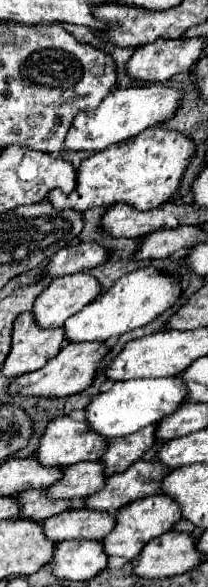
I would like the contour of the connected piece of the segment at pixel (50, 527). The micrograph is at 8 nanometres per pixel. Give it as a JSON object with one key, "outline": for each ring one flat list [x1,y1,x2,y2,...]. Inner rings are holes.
{"outline":[[65,510,41,522,45,536,51,542,61,540,101,540,115,526,115,518,109,512,97,510]]}

